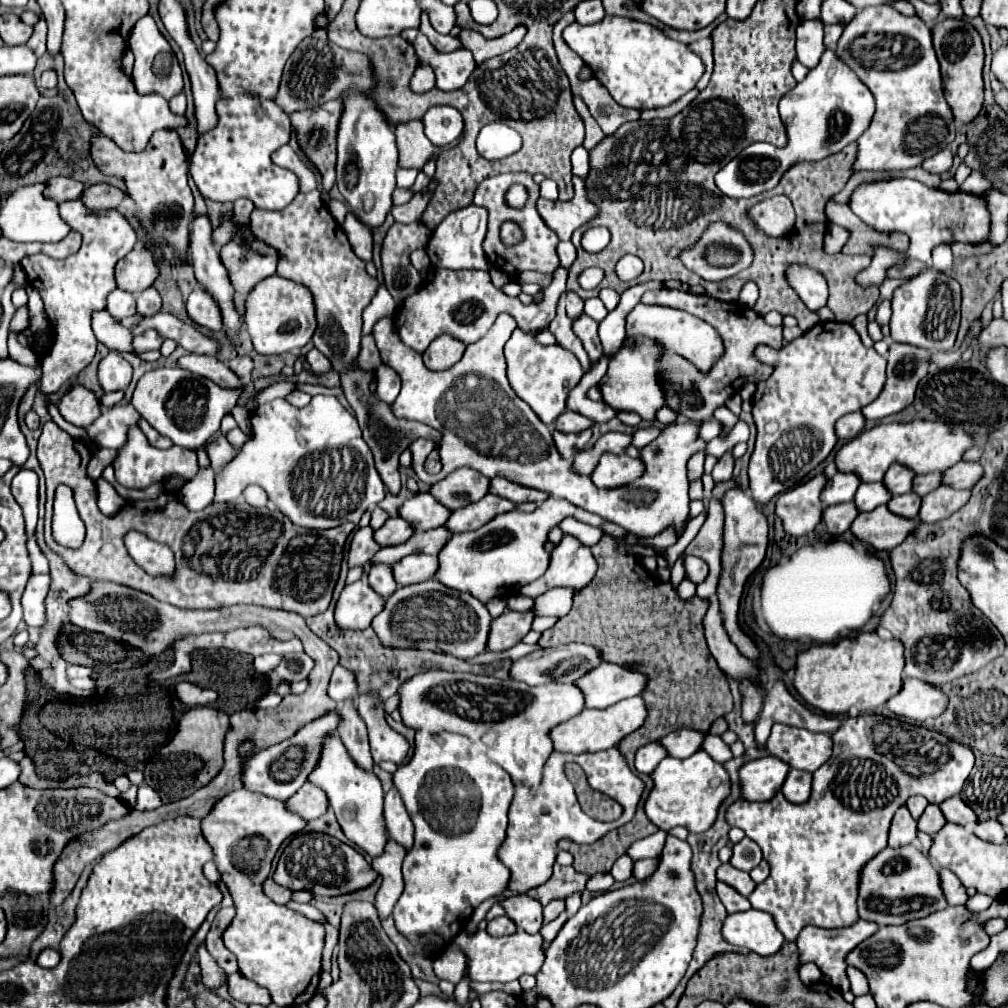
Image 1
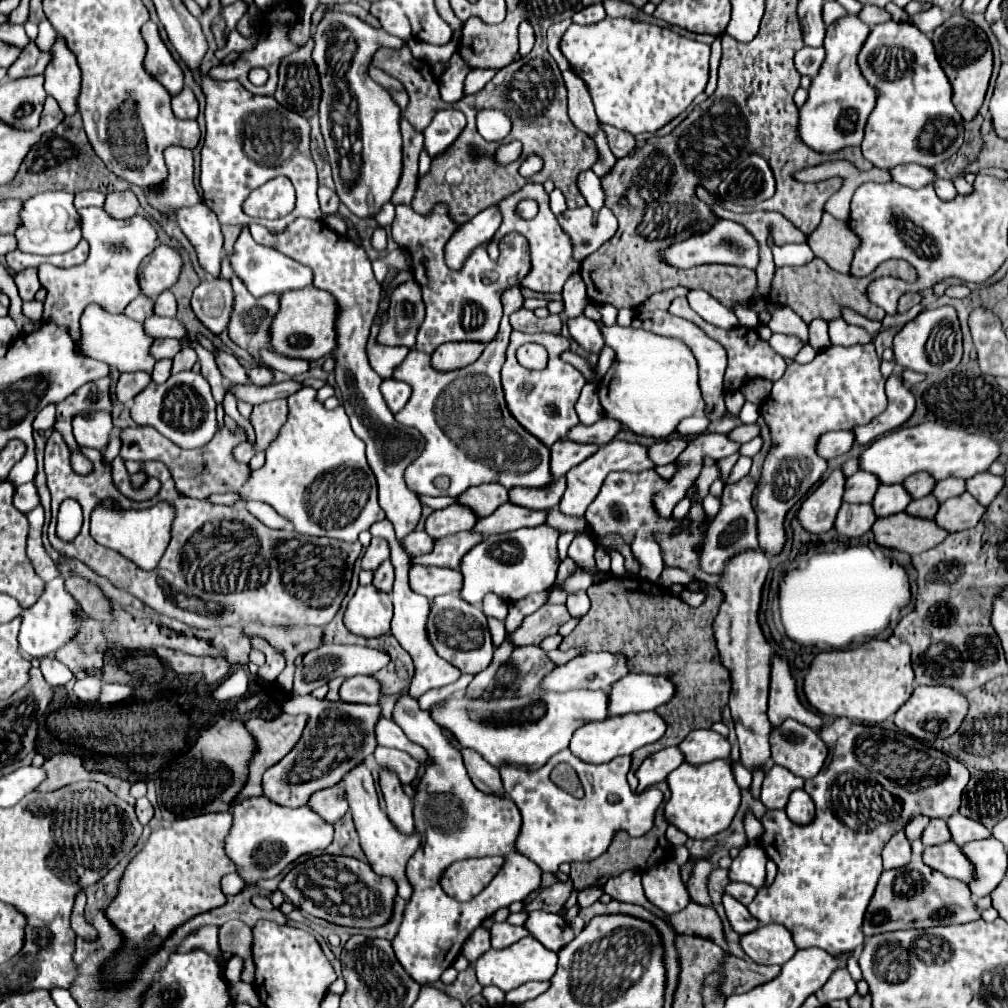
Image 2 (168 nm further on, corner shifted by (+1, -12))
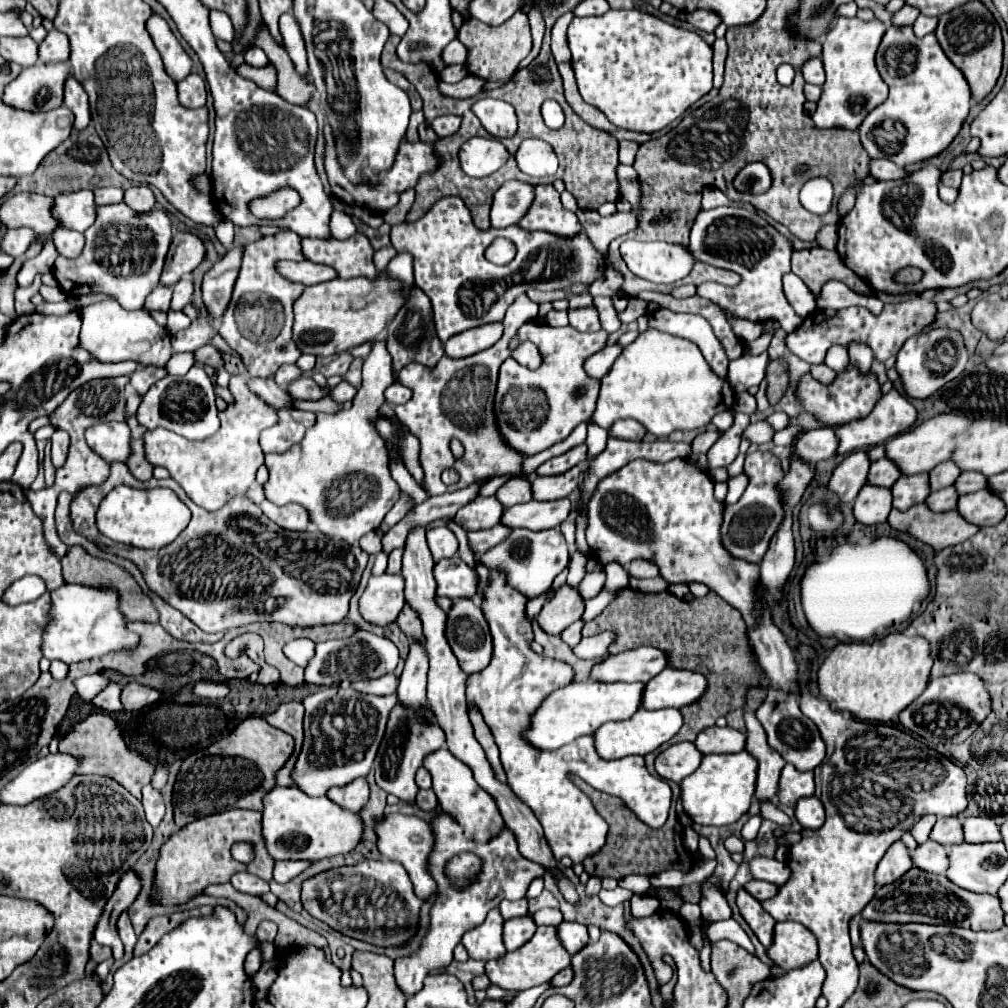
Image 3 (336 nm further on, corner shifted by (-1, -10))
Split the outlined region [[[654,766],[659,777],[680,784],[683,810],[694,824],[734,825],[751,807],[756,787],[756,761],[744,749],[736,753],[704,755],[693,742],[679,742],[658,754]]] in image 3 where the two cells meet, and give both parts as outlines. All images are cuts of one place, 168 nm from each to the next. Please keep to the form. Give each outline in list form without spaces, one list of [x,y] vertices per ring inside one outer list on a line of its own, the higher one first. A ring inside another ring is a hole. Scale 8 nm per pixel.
[[[693,742],[675,743],[655,758],[655,770],[665,781],[672,780],[680,784],[683,778],[695,772],[703,755]]]
[[[743,749],[741,752],[703,755],[701,763],[680,783],[683,810],[694,824],[724,827],[734,825],[751,807],[756,787],[756,761]]]

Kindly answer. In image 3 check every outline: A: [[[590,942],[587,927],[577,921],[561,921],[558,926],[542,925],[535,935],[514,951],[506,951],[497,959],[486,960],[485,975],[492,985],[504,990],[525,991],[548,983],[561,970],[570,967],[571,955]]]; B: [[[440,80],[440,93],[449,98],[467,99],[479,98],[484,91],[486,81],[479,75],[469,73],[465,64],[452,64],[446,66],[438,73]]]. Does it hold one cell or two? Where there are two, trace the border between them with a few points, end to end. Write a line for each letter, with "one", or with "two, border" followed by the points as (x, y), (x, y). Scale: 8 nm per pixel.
A: two, border (556, 927), (555, 937), (570, 955)
B: two, border (468, 73), (455, 83), (440, 82)

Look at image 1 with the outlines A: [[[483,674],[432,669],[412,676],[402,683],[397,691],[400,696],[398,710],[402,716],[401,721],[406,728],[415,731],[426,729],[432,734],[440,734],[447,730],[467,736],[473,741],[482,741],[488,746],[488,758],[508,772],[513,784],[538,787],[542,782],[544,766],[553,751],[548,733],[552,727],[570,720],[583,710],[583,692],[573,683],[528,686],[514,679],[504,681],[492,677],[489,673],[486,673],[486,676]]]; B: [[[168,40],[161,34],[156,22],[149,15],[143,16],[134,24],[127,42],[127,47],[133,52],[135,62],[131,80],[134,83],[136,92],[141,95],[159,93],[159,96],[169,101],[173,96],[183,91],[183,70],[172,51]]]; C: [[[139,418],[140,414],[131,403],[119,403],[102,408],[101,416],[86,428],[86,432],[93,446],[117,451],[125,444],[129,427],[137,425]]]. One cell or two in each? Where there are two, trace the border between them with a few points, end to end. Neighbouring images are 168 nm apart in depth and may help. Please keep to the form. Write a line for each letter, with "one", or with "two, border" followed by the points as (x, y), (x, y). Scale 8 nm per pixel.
A: one
B: one
C: one

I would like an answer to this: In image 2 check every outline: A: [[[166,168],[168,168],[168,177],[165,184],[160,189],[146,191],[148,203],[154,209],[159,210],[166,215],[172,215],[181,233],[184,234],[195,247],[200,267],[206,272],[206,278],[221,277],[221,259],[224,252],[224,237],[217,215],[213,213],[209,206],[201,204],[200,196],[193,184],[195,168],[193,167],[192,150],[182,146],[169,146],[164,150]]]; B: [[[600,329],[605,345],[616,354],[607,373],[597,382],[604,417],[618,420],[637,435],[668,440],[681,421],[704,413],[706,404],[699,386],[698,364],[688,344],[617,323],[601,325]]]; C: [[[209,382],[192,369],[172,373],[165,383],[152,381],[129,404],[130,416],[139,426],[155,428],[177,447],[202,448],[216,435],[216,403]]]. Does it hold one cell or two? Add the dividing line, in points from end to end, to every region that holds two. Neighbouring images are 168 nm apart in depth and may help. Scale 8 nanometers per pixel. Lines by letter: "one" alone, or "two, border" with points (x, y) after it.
A: two, border (200, 204), (181, 206), (173, 215)
B: one
C: one

